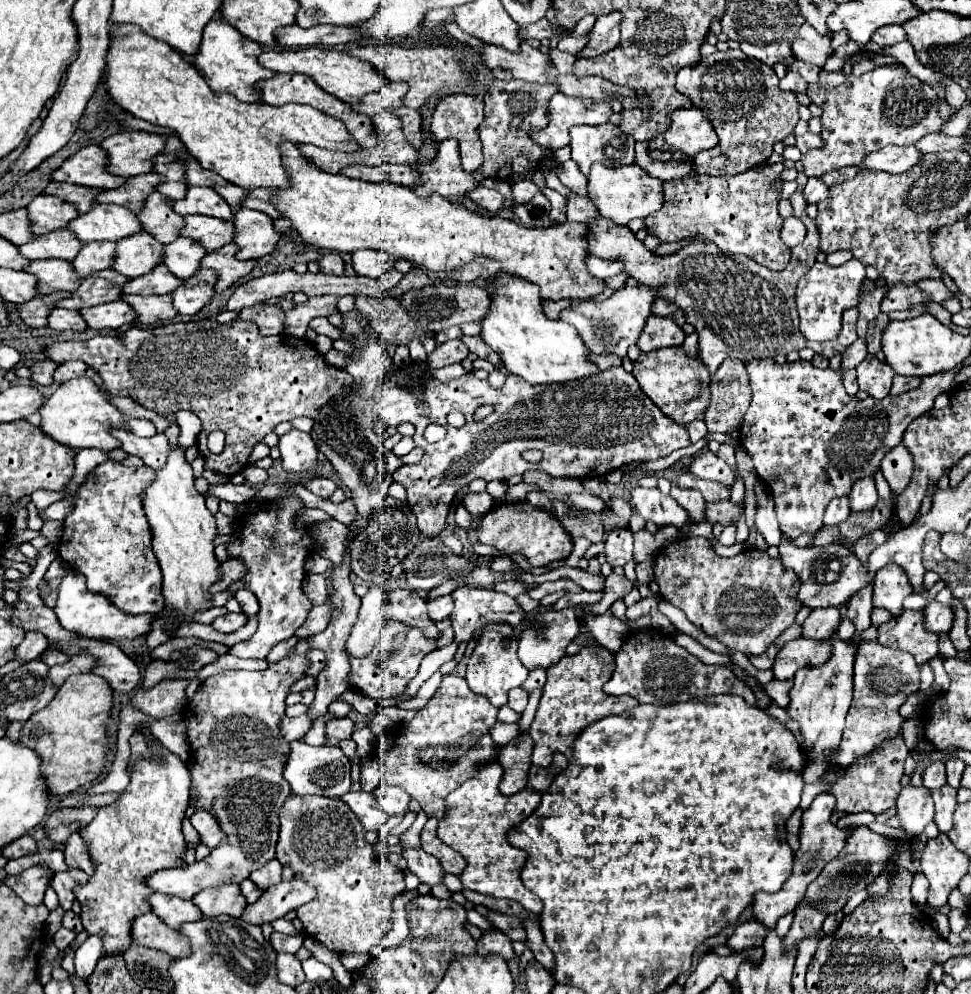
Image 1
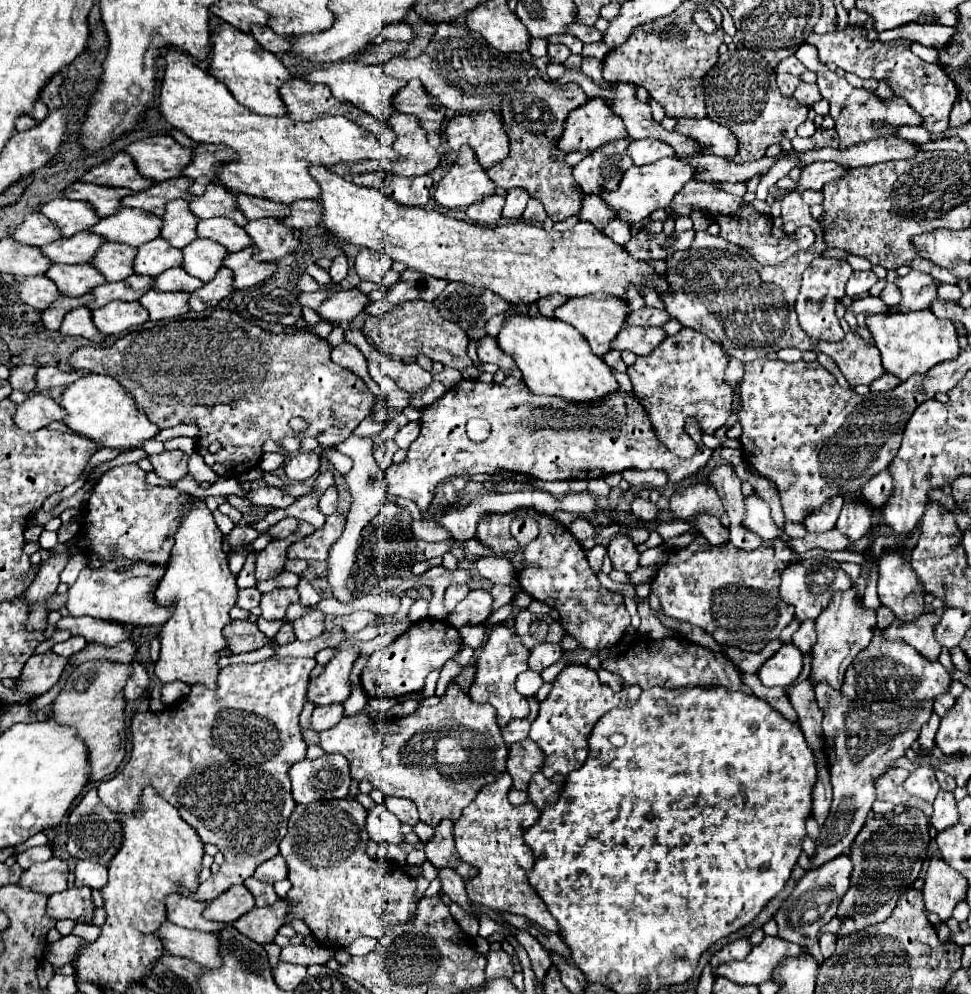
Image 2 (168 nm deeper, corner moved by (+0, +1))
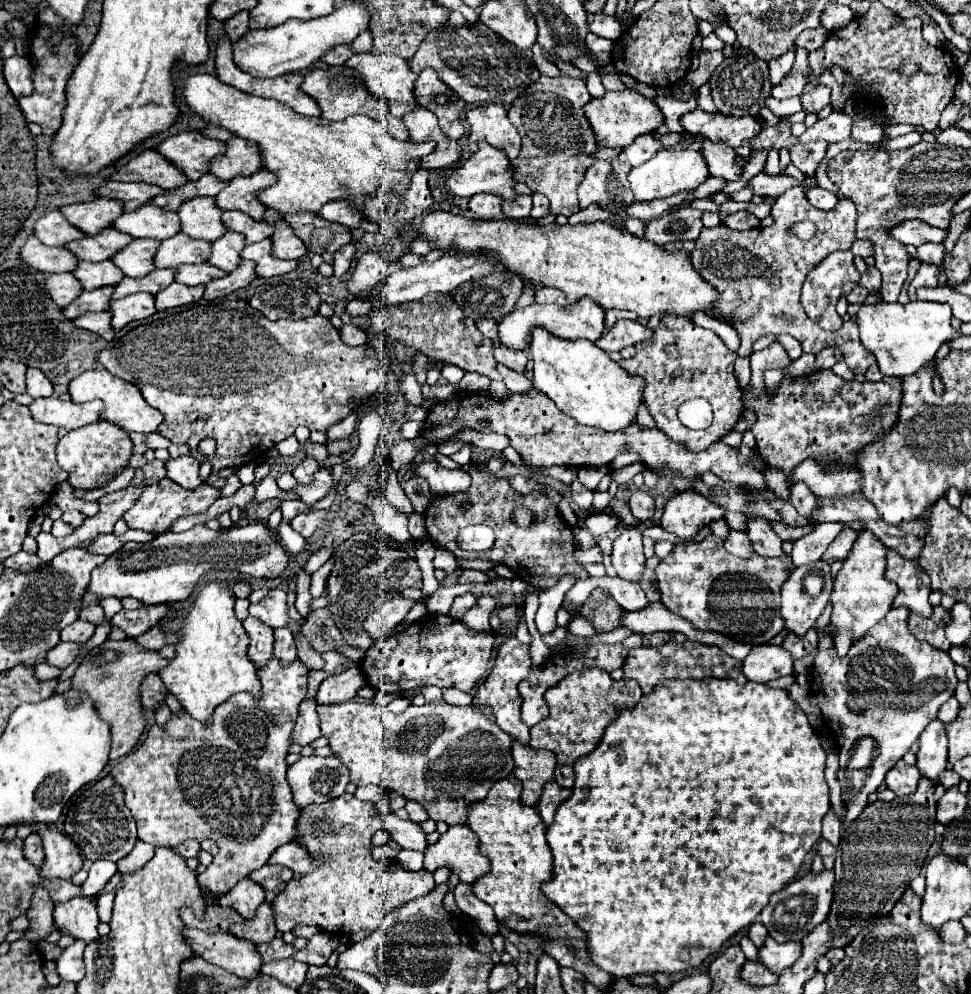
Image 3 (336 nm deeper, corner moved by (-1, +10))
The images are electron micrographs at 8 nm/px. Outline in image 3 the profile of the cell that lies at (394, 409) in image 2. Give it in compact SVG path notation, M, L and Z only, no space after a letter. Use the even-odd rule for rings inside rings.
M401 375L401 379L399 379L399 391L401 391L401 395L409 401L409 403L413 403L415 407L419 407L421 403L423 403L423 395L421 395L421 385L417 383L417 379L415 379L415 375Z

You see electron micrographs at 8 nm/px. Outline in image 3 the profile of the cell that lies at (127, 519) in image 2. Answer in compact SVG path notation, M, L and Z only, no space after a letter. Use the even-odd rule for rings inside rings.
M161 479L155 485L147 485L141 493L141 497L135 501L135 505L123 513L123 519L127 521L127 525L131 529L141 529L147 533L155 533L161 535L165 531L169 531L169 527L183 515L193 515L193 513L201 513L205 511L215 499L219 499L219 489L203 483L197 489L183 489L181 485L177 485L171 479Z

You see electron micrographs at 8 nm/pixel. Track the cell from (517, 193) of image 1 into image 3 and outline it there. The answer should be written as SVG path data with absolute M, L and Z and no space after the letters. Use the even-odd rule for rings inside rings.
M519 195L513 201L503 201L503 215L511 217L511 219L529 217L529 211L531 211L531 197L529 195Z

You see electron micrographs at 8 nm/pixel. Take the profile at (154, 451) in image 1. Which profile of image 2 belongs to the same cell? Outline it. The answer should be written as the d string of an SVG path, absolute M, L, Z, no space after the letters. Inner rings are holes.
M180 450L150 456L150 462L154 464L154 472L168 482L178 482L188 474L188 454Z

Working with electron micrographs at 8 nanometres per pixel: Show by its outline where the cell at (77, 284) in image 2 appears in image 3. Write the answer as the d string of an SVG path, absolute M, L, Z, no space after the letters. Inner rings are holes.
M79 261L77 269L73 271L73 277L81 281L85 291L91 291L105 285L117 285L123 279L123 273L119 273L119 269L115 269L111 261Z

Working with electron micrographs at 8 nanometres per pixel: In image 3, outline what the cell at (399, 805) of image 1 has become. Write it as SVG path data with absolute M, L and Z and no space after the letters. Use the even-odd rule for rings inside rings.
M407 799L405 809L407 809L407 813L409 813L409 819L415 821L415 823L429 819L429 817L427 817L427 811L423 809L423 805L419 805L419 801L411 801L411 799Z

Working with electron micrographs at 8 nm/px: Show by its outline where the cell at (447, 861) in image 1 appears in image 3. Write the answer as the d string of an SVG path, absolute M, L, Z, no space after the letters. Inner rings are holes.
M469 825L449 827L441 839L425 849L425 869L435 871L437 867L447 867L463 883L473 883L483 873L487 873L489 861L477 849L479 839L471 833Z

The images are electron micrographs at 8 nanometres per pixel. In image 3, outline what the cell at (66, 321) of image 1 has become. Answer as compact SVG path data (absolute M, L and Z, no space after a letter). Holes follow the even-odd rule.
M91 311L91 313L83 313L81 317L77 317L73 321L77 327L87 329L87 331L95 331L99 333L105 341L111 341L115 331L111 327L111 313L109 311Z

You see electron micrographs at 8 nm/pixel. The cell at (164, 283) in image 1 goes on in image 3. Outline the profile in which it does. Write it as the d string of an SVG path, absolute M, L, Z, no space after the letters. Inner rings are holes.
M201 263L201 265L179 265L175 273L175 281L183 285L207 285L213 279L223 277L225 271L215 269L213 265Z

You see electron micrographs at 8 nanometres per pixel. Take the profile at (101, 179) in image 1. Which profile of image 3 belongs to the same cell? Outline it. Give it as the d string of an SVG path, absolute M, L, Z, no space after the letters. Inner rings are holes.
M143 151L131 161L127 161L123 167L119 167L111 179L115 181L145 181L151 185L157 185L161 189L173 189L175 185L183 185L187 181L175 165L167 165L163 157L155 151Z

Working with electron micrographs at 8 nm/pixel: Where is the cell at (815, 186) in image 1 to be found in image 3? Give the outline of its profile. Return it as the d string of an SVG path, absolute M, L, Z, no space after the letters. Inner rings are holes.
M811 187L807 191L807 199L809 199L811 205L815 205L815 207L819 207L823 211L833 209L835 203L837 203L837 195L831 193L831 191L827 191L827 189L823 189L823 187Z

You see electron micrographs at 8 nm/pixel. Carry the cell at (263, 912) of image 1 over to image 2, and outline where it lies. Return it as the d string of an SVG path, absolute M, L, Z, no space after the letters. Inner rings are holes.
M278 900L272 906L250 910L242 918L238 918L238 922L234 922L232 926L240 930L240 934L252 938L254 942L268 944L274 940L278 928L284 924L286 912L288 912L288 904L284 900Z

